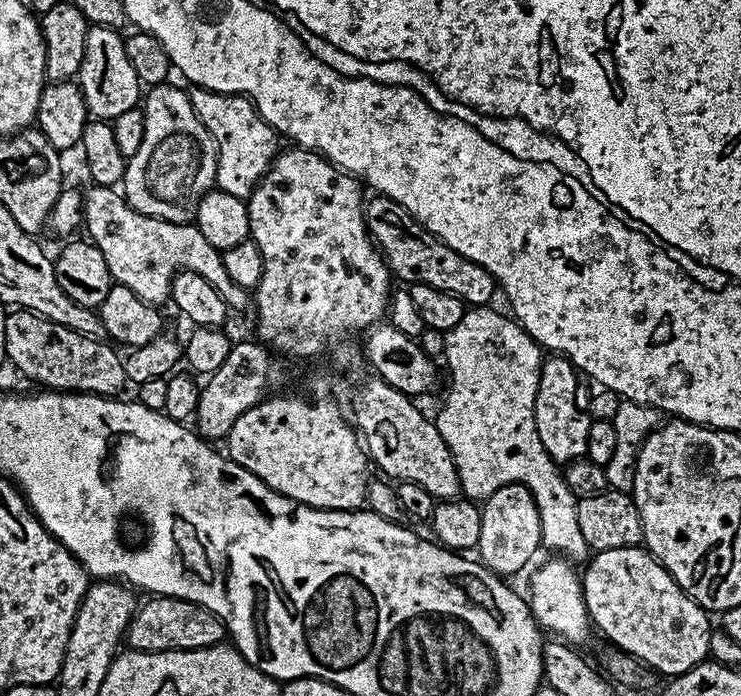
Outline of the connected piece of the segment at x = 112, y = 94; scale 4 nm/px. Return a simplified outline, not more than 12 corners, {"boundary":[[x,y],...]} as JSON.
{"boundary":[[89,27],[78,83],[89,113],[111,122],[142,85],[125,37]]}

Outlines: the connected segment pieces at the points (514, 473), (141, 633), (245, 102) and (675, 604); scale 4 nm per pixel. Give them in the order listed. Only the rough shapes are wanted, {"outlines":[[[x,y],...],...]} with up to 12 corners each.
{"outlines":[[[469,307],[444,333],[434,423],[460,490],[526,485],[543,547],[590,549],[578,497],[538,438],[542,349]],[[153,595],[126,644],[138,652],[215,648],[226,629],[200,604]],[[193,87],[215,187],[251,196],[278,134],[252,101]],[[640,546],[602,550],[588,619],[664,678],[709,659],[709,613]]]}

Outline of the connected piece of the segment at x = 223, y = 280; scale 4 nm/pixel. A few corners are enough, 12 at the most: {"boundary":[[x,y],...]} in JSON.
{"boundary":[[90,188],[82,224],[115,283],[147,304],[193,271],[229,309],[249,307],[195,223],[138,214]]}

